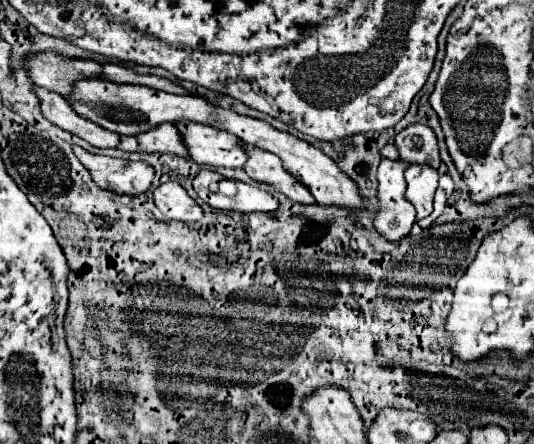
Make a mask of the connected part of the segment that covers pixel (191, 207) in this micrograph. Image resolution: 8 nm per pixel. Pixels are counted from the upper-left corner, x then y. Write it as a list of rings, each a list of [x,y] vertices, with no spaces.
[[[166,181],[154,189],[154,205],[172,219],[198,221],[202,219],[200,205],[186,193],[186,189],[176,181]]]

